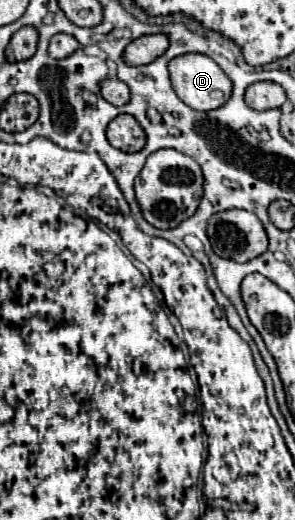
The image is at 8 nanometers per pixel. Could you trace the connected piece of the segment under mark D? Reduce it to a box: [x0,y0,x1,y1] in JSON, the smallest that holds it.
[168,54,232,110]

